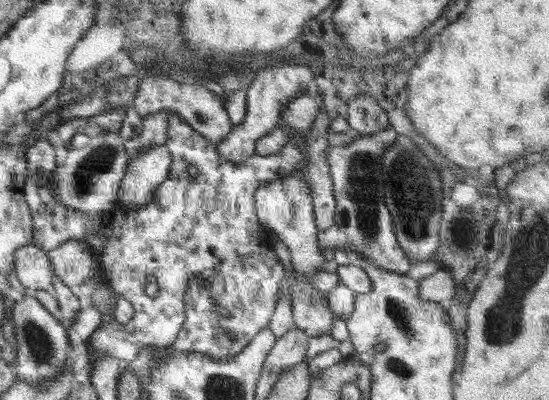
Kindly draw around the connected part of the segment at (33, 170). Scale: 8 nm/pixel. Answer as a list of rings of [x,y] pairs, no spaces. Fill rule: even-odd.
[[[166,110],[168,112],[168,127],[166,130],[166,147],[169,149],[170,155],[172,156],[172,161],[170,164],[170,171],[168,172],[168,177],[159,184],[157,192],[154,195],[154,199],[145,203],[142,207],[134,209],[124,209],[119,208],[117,210],[103,211],[101,214],[86,215],[84,212],[75,210],[65,206],[62,202],[59,202],[52,192],[52,170],[57,166],[55,164],[55,149],[54,146],[48,141],[38,140],[30,141],[29,147],[25,150],[26,166],[28,167],[28,174],[26,175],[26,185],[24,186],[24,199],[26,204],[29,207],[29,210],[32,214],[32,233],[33,233],[33,242],[37,248],[49,252],[55,247],[58,247],[60,244],[68,242],[70,239],[78,239],[87,244],[95,253],[96,259],[98,261],[99,268],[102,270],[102,277],[112,290],[114,290],[116,298],[125,298],[127,302],[131,303],[134,310],[134,316],[127,324],[119,323],[118,321],[111,321],[110,323],[103,323],[100,326],[100,320],[102,316],[100,310],[97,307],[94,307],[93,304],[89,308],[81,309],[79,312],[76,312],[75,320],[70,324],[70,327],[67,329],[68,337],[70,340],[71,350],[80,349],[85,344],[85,340],[88,340],[92,336],[92,350],[96,352],[96,356],[112,356],[113,358],[122,358],[128,362],[135,360],[135,357],[147,347],[158,347],[158,350],[154,352],[152,356],[152,368],[156,367],[159,363],[166,361],[175,351],[179,352],[194,352],[201,355],[207,355],[211,358],[217,360],[225,360],[228,358],[233,358],[235,355],[239,354],[250,342],[253,340],[253,337],[265,327],[269,327],[269,320],[271,320],[271,315],[275,310],[275,305],[278,300],[278,286],[281,279],[284,277],[284,269],[282,264],[278,259],[277,254],[274,250],[269,248],[265,242],[265,236],[263,236],[263,231],[261,230],[261,223],[256,215],[256,202],[254,199],[255,191],[264,183],[269,183],[270,181],[275,180],[285,180],[289,178],[298,166],[302,166],[302,180],[305,181],[307,185],[310,197],[313,199],[314,206],[314,221],[316,227],[321,230],[327,230],[335,224],[335,213],[336,213],[336,200],[334,197],[333,190],[333,181],[331,180],[329,165],[328,165],[328,148],[330,147],[328,135],[331,133],[329,126],[331,123],[331,118],[327,114],[319,114],[315,116],[315,120],[311,123],[311,126],[308,128],[309,134],[307,134],[307,156],[301,153],[301,149],[297,146],[297,140],[301,140],[301,136],[289,125],[285,125],[283,130],[288,134],[288,140],[277,152],[276,154],[261,156],[261,155],[251,155],[242,165],[235,163],[227,162],[224,158],[218,153],[216,144],[205,140],[204,136],[201,136],[196,130],[193,130],[186,121],[181,118],[177,113],[172,112],[171,110]],[[196,166],[197,174],[194,177],[189,177],[188,167]],[[203,270],[209,270],[213,272],[212,279],[209,279],[207,284],[204,284],[204,281],[200,277],[200,273]],[[149,280],[155,280],[157,282],[159,294],[155,297],[148,296],[145,293],[145,285]],[[215,303],[221,305],[223,308],[226,308],[229,311],[230,316],[222,316],[217,309],[215,309]]]

